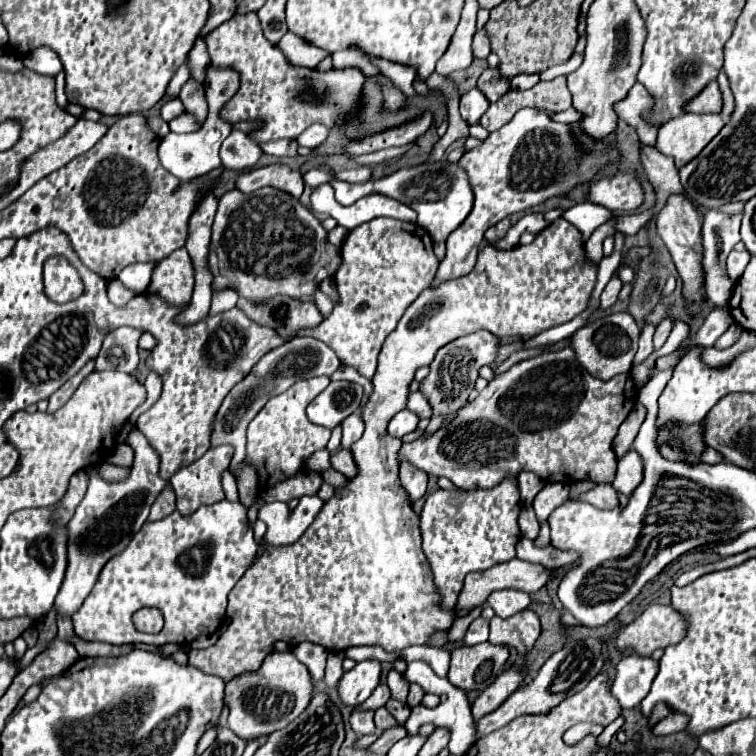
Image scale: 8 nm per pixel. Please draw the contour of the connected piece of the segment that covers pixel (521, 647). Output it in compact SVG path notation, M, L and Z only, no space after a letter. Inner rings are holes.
M523 610L521 614L507 618L507 620L503 620L503 618L499 620L493 616L489 642L515 646L519 652L519 662L525 664L525 652L531 650L539 632L541 632L541 626L539 626L537 614L531 610Z

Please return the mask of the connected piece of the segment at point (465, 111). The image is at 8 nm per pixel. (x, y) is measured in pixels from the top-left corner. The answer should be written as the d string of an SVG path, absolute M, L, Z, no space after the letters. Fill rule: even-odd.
M471 88L469 92L465 92L461 96L459 112L467 124L479 122L479 118L485 114L487 108L489 108L489 100L485 98L485 94L479 88Z

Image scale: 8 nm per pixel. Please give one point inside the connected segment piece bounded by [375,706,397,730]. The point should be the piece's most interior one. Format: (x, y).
(382, 718)

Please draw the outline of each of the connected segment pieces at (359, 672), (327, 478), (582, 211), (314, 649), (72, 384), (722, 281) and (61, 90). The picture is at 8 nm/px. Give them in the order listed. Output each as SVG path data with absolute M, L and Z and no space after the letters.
M365 660L359 662L353 670L345 672L339 680L339 696L347 706L363 704L371 692L379 686L381 680L381 662L379 660Z
M331 468L323 470L323 472L321 472L321 478L323 478L323 482L327 482L327 484L331 484L331 486L341 486L341 484L345 484L345 482L347 482L347 478L345 478L343 474L333 472Z
M579 202L573 208L565 210L561 218L567 220L569 224L573 224L581 232L581 242L585 244L591 236L591 230L595 230L597 226L601 226L603 222L609 220L609 212L599 206L591 206L587 202Z
M301 642L293 648L293 654L309 668L309 674L313 682L319 682L325 674L325 662L327 662L327 650L323 646L313 646L309 642Z
M91 360L87 366L83 366L69 382L65 382L65 384L49 398L49 408L47 408L47 412L55 412L57 408L61 408L61 406L73 396L73 392L75 392L77 386L83 382L83 378L89 376L91 372L93 372L93 360Z
M709 210L703 218L701 240L705 246L705 294L717 306L725 306L729 294L733 294L735 282L725 276L725 260L733 250L733 244L741 240L739 226L741 214Z
M62 70L55 77L55 98L57 98L57 104L63 108L67 106L67 96L65 96L65 72Z

